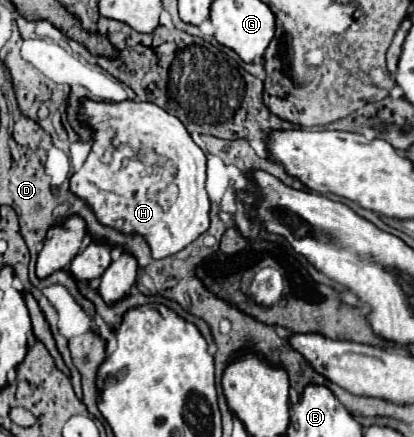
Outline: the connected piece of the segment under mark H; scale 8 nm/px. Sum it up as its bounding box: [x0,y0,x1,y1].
[69,99,211,259]

